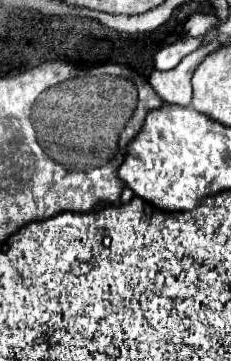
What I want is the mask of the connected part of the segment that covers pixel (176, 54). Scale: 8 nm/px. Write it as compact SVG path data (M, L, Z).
M187 37L183 41L177 41L173 45L165 45L161 51L155 53L155 69L159 71L169 71L173 67L177 67L177 63L187 57L189 53L193 53L203 41L201 37Z

